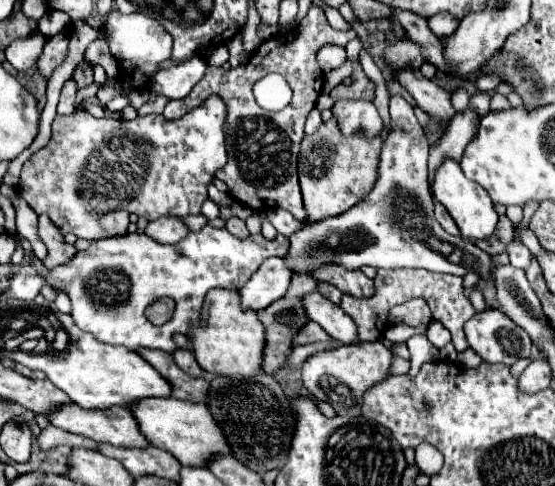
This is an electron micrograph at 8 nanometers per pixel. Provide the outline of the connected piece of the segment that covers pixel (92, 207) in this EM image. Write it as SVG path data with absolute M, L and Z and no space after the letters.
M210 95L202 105L198 105L196 109L192 109L190 113L186 113L180 119L164 119L164 115L138 115L132 121L124 121L124 119L94 119L86 109L76 109L72 115L56 115L54 123L52 123L52 139L46 147L42 147L40 151L36 151L24 165L22 165L22 173L20 173L20 185L18 185L18 193L20 197L40 215L46 213L50 217L50 221L62 231L62 233L72 233L78 239L88 239L88 241L96 241L96 239L106 239L106 237L118 237L124 235L128 231L130 213L136 213L138 217L146 217L148 221L156 221L164 215L178 215L178 217L186 217L186 215L198 215L202 209L202 203L208 199L208 185L214 181L214 173L218 169L222 169L228 161L226 155L226 103L218 97L218 95Z

